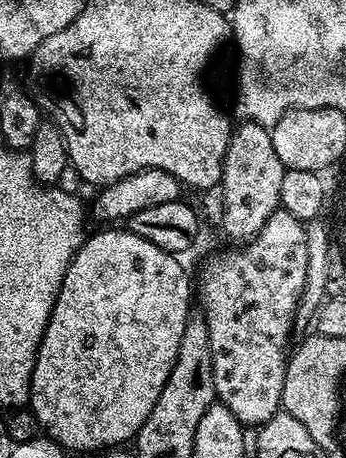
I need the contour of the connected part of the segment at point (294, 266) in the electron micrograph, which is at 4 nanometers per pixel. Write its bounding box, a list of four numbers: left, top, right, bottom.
[196,207,308,427]

